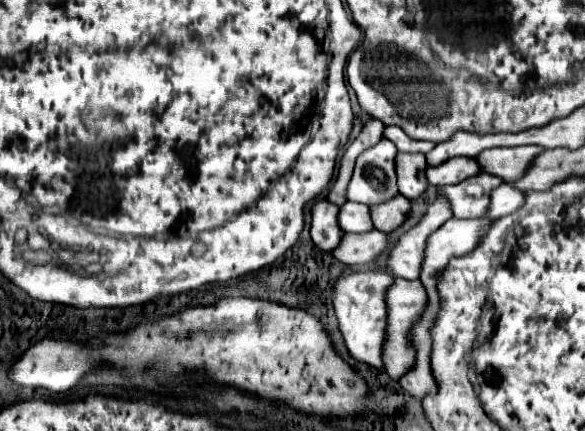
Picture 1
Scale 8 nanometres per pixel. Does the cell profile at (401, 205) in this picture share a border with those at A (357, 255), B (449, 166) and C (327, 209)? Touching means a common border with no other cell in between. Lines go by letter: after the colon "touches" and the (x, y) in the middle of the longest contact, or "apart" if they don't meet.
A: touches (381, 231)
B: apart
C: apart

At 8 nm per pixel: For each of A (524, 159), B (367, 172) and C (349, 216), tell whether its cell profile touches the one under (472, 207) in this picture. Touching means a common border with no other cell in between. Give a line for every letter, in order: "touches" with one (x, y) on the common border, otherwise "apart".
A: touches (495, 175)
B: apart
C: apart

